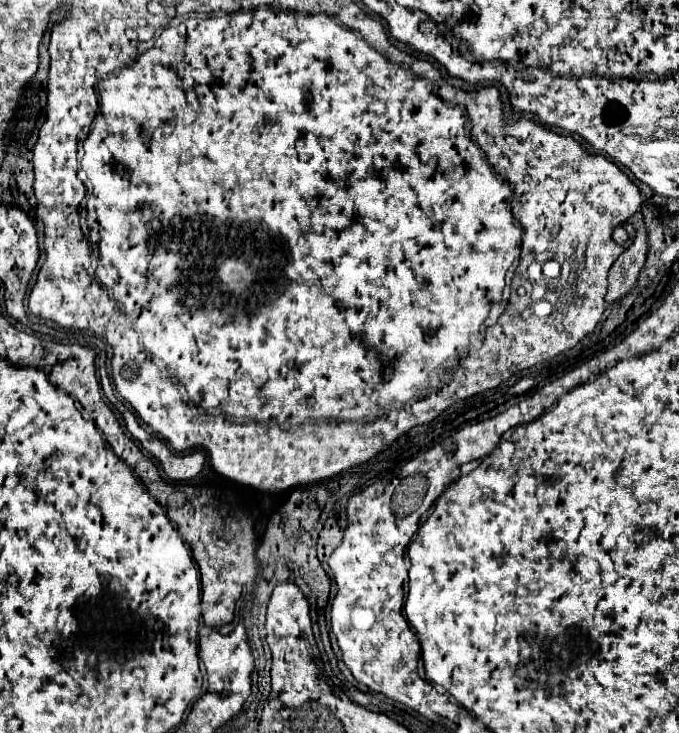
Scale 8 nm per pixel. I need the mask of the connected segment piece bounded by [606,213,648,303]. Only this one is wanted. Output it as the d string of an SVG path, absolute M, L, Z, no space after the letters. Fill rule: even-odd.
M636 213L634 217L630 217L628 223L632 223L636 227L636 239L614 261L614 265L610 269L610 277L608 277L610 285L608 285L608 293L606 293L606 303L614 303L614 301L622 299L624 295L628 295L636 287L640 269L646 263L646 255L648 255L648 233L646 233L646 227L644 227L642 213Z

